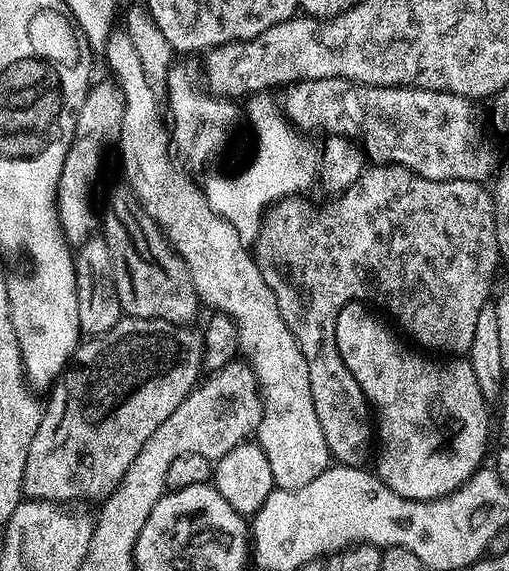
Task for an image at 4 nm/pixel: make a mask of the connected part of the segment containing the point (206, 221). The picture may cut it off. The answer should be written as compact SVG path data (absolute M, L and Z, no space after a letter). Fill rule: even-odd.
M125 29L111 30L104 42L104 48L106 48L106 63L114 74L111 75L113 82L118 84L124 97L124 113L120 121L116 151L122 154L125 182L136 193L142 208L157 221L158 227L174 246L174 252L184 261L192 285L198 294L199 304L206 306L207 303L211 312L223 311L228 317L232 317L232 321L236 321L241 354L254 370L254 375L258 378L258 389L262 393L262 420L256 432L256 442L268 457L268 466L272 469L275 488L300 489L300 485L308 485L308 481L320 477L320 473L324 473L324 469L332 463L328 441L324 441L324 432L320 429L320 421L316 418L316 405L312 405L308 361L304 361L304 353L300 353L296 337L292 337L288 325L284 325L284 317L280 317L280 305L276 305L276 297L272 289L268 289L258 268L258 262L254 260L247 244L240 241L240 237L230 223L224 221L210 208L205 190L199 184L197 187L185 175L187 172L176 162L172 154L170 133L163 108L152 97L151 86L144 77L141 57L133 47L129 33Z

